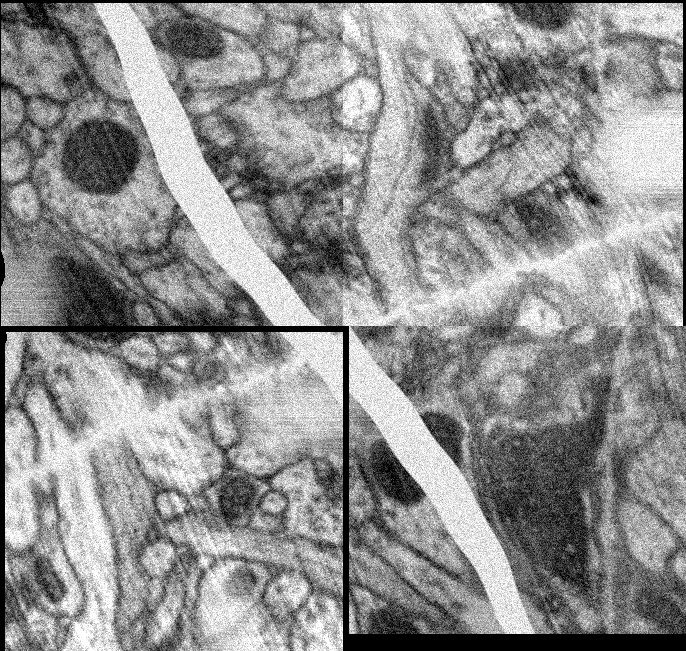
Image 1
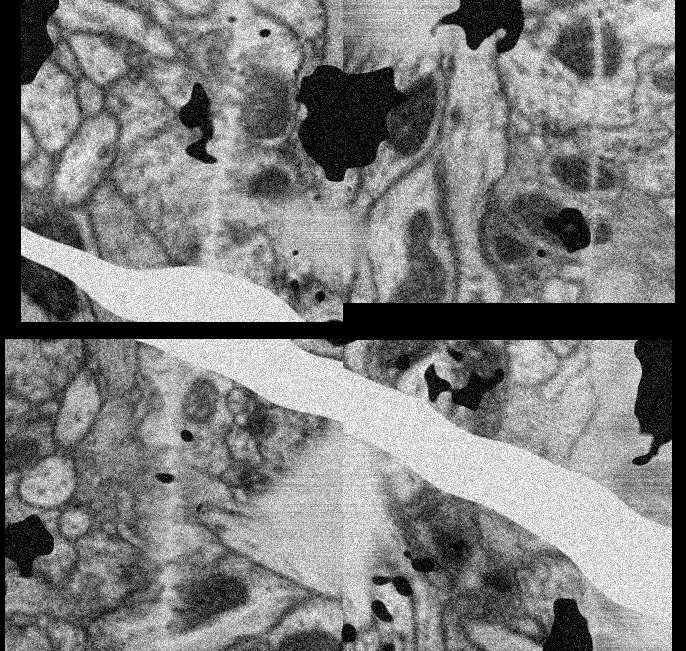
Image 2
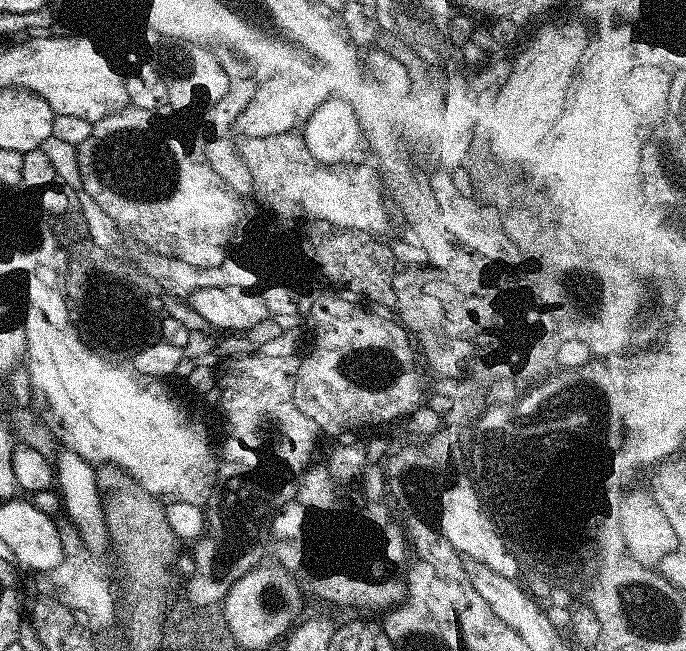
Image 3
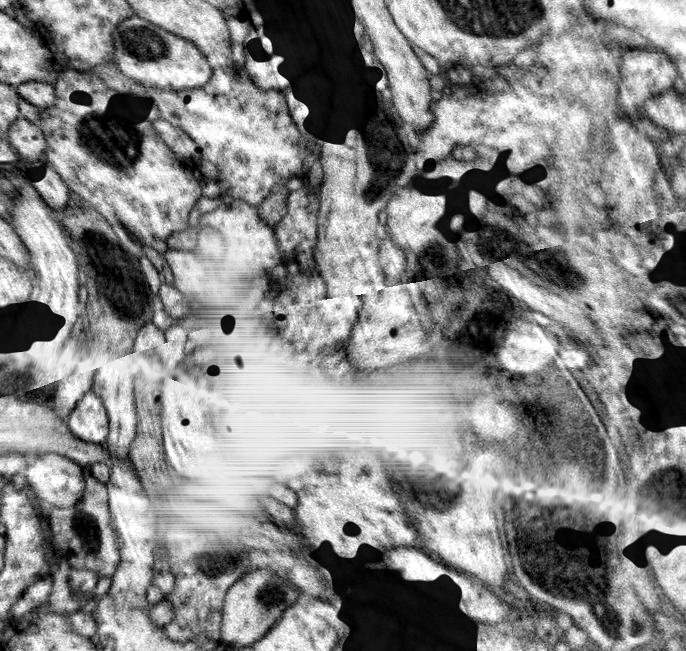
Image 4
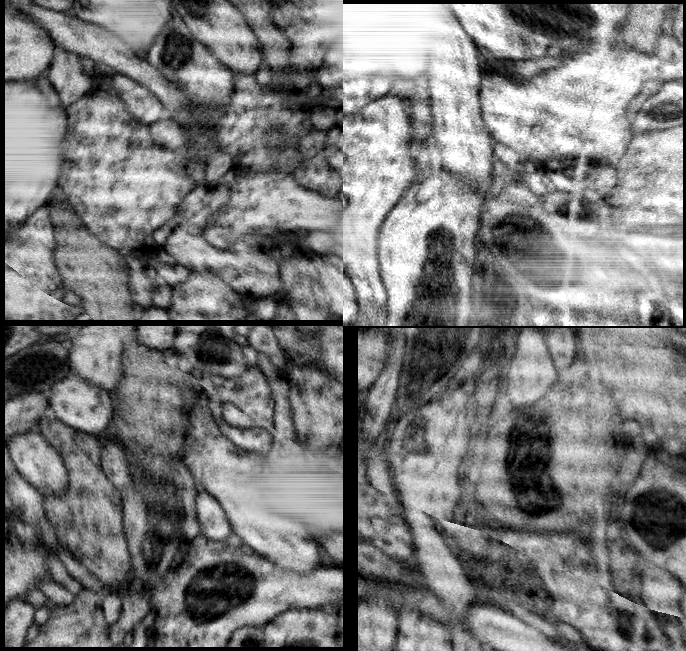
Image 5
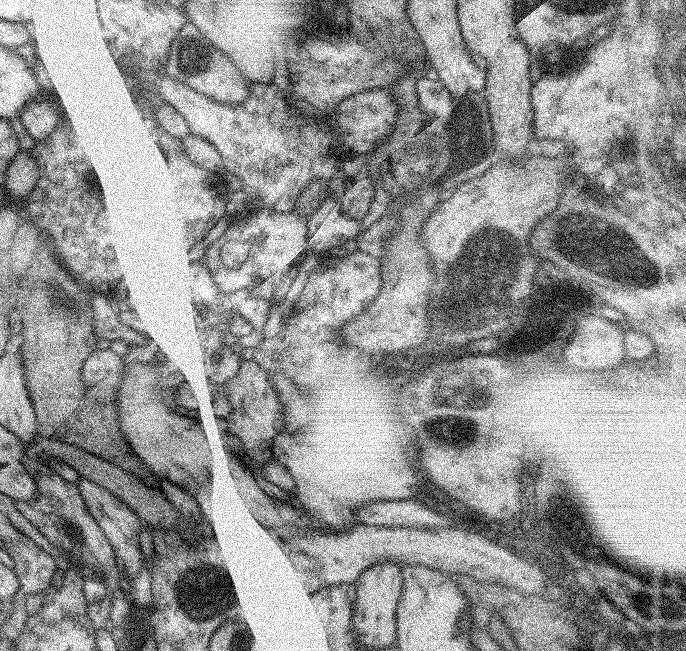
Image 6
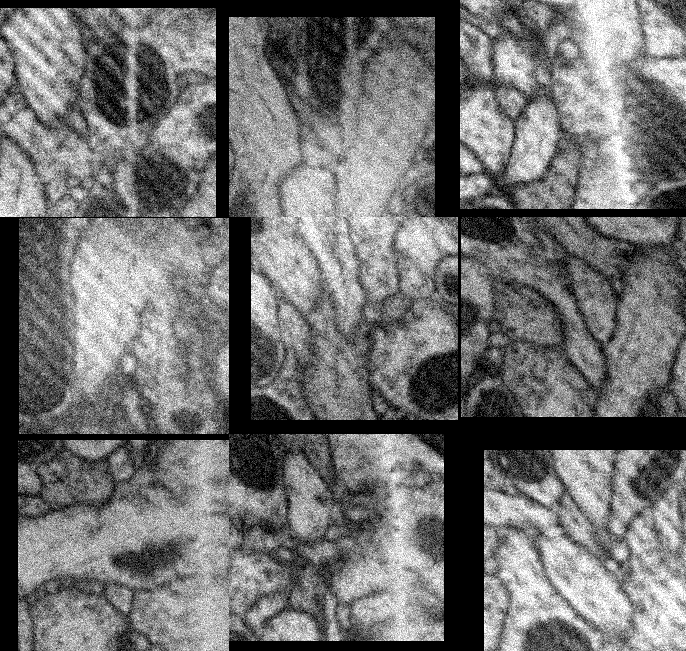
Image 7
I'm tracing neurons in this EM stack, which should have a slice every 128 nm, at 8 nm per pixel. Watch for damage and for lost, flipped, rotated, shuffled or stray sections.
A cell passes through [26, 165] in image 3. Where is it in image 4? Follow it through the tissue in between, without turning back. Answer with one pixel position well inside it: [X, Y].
[27, 141]

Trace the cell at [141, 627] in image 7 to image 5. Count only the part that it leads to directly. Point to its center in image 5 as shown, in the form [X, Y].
[206, 594]

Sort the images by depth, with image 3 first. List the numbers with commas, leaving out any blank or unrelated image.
3, 1, 4, 6, 5, 2, 7

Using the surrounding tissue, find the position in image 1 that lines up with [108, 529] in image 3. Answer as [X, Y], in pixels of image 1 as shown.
[93, 514]

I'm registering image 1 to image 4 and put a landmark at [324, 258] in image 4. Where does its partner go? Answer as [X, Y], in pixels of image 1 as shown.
[358, 248]

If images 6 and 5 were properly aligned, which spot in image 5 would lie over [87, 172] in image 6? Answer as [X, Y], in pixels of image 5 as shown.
[113, 136]

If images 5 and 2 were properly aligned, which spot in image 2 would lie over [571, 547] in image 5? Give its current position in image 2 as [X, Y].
[558, 561]

